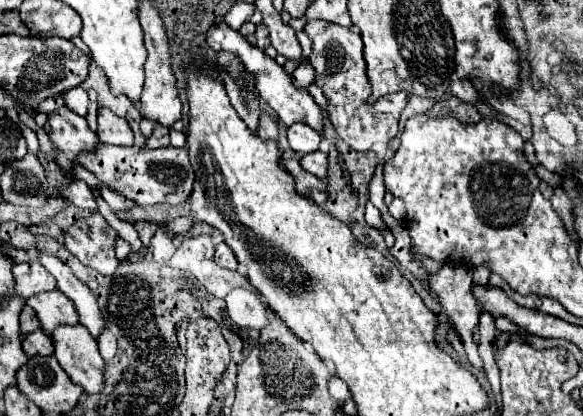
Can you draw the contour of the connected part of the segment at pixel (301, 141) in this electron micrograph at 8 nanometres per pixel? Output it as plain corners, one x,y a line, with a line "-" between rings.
292,124
288,128
288,142
290,148
298,154
308,154
308,152
316,152
318,144
320,144
320,134
316,130
312,130
310,126
304,124

